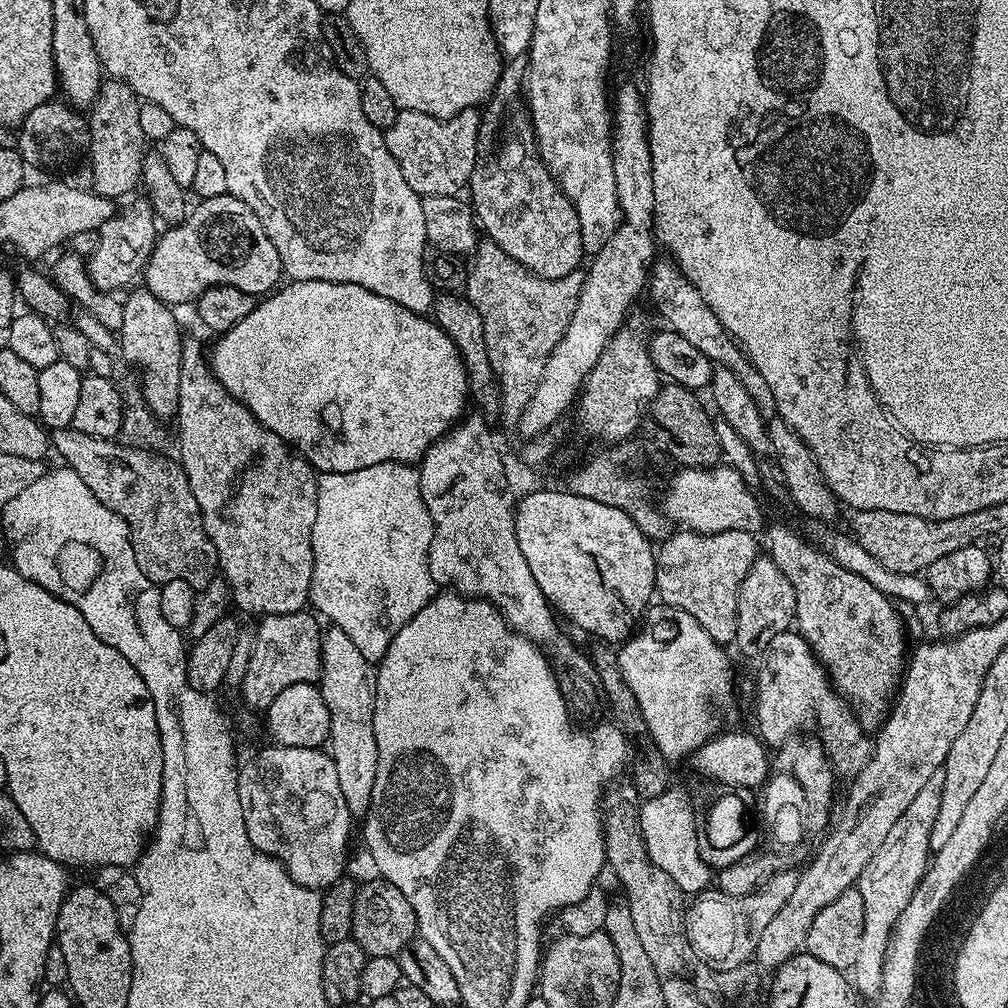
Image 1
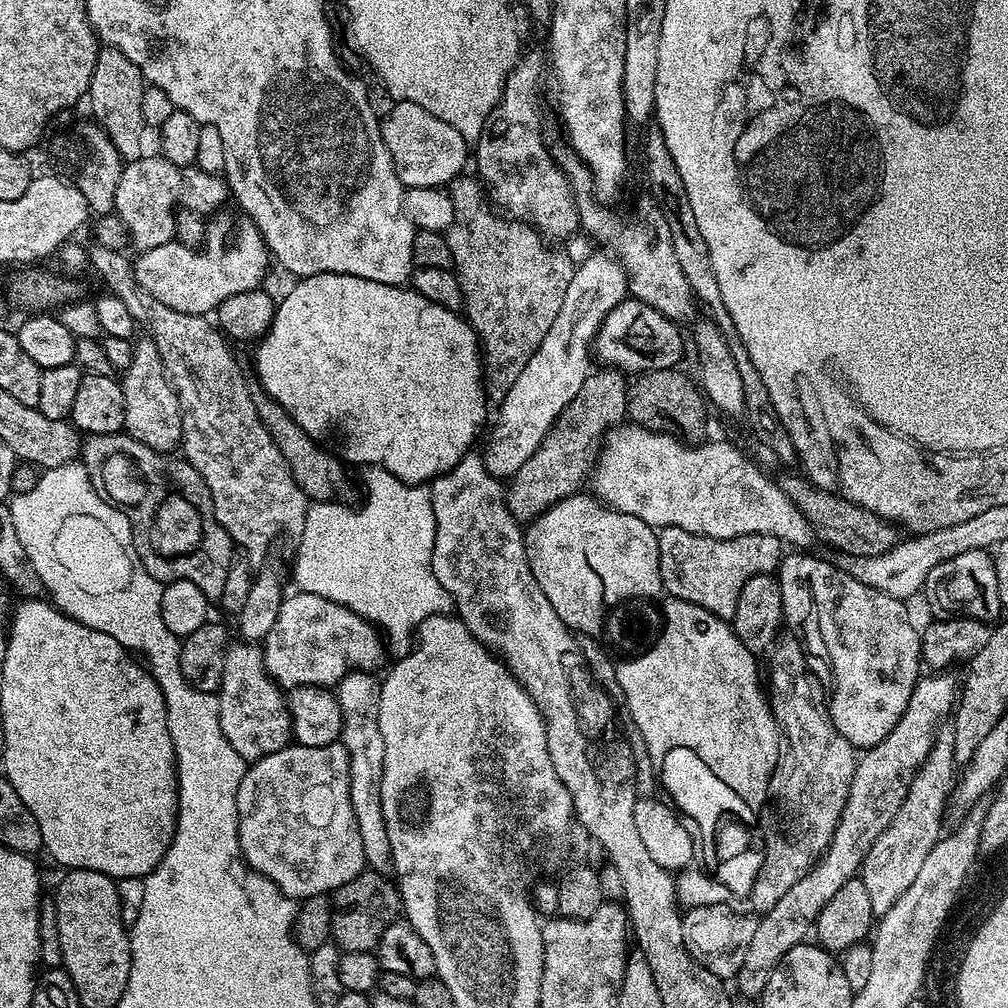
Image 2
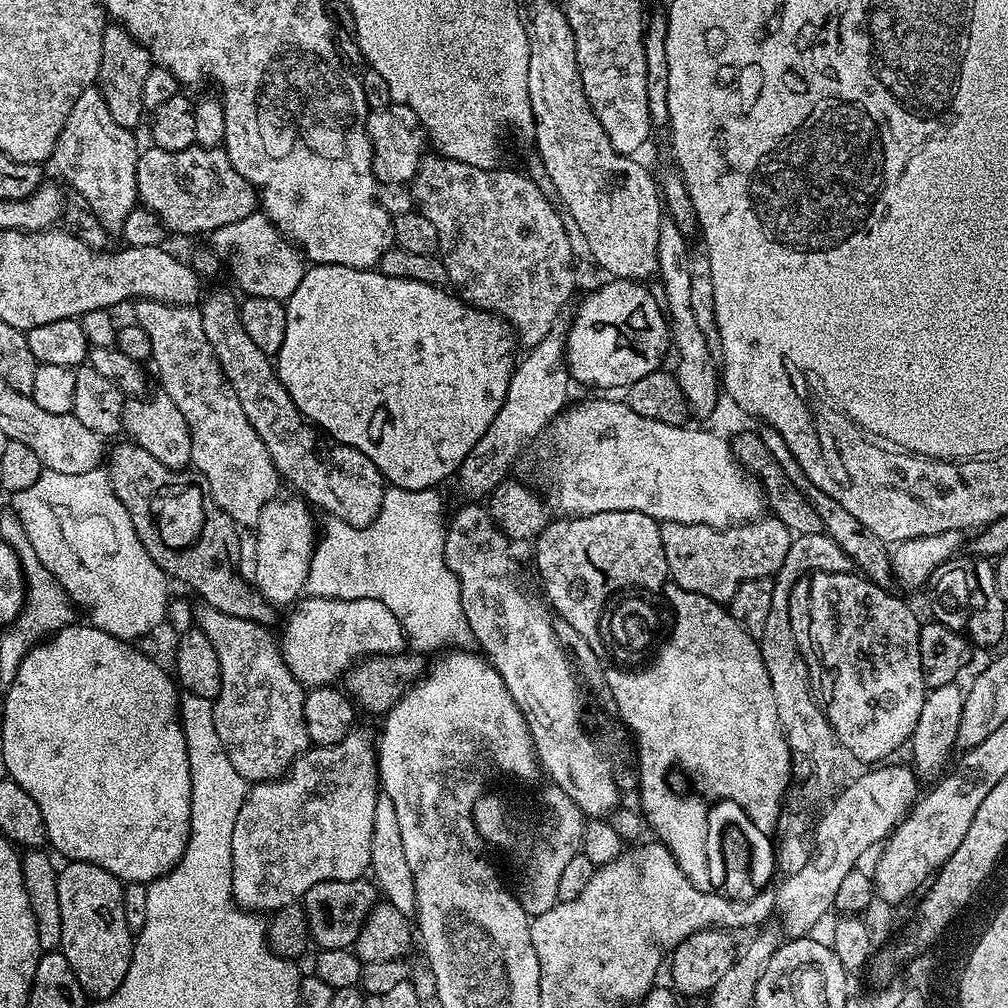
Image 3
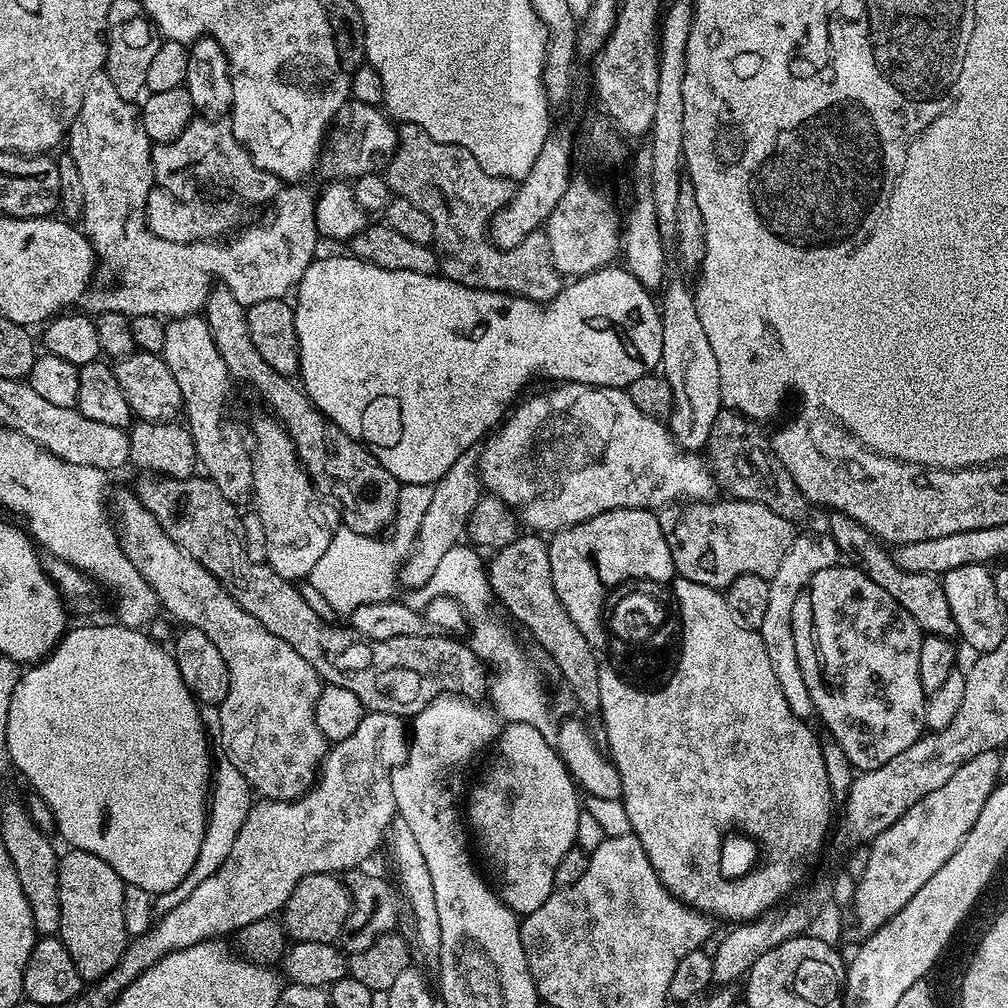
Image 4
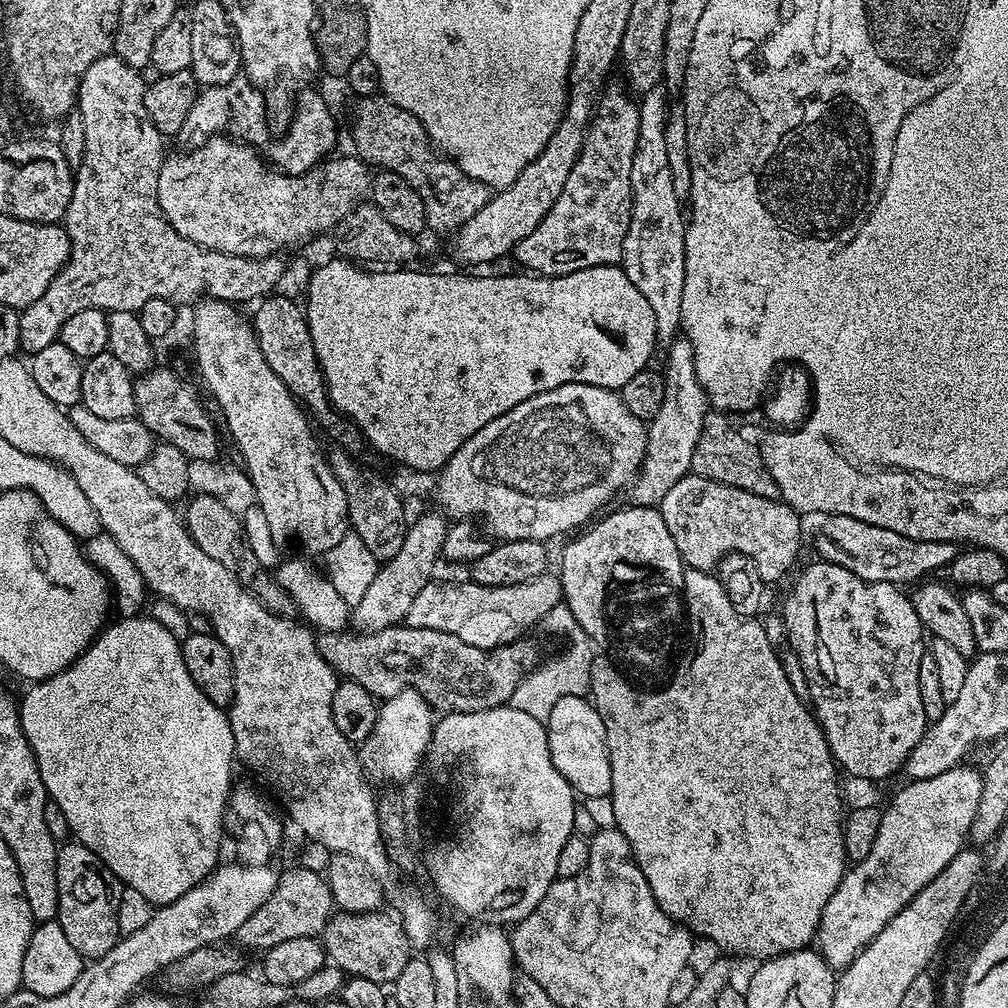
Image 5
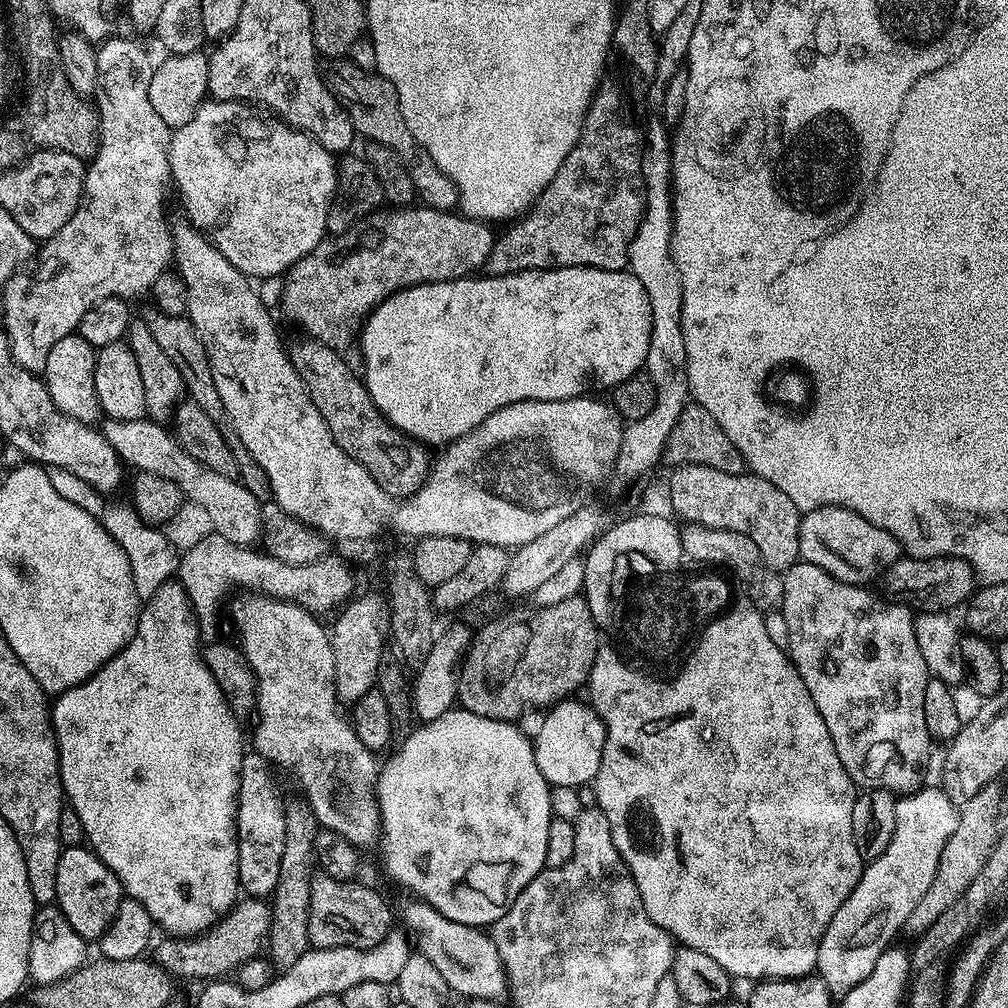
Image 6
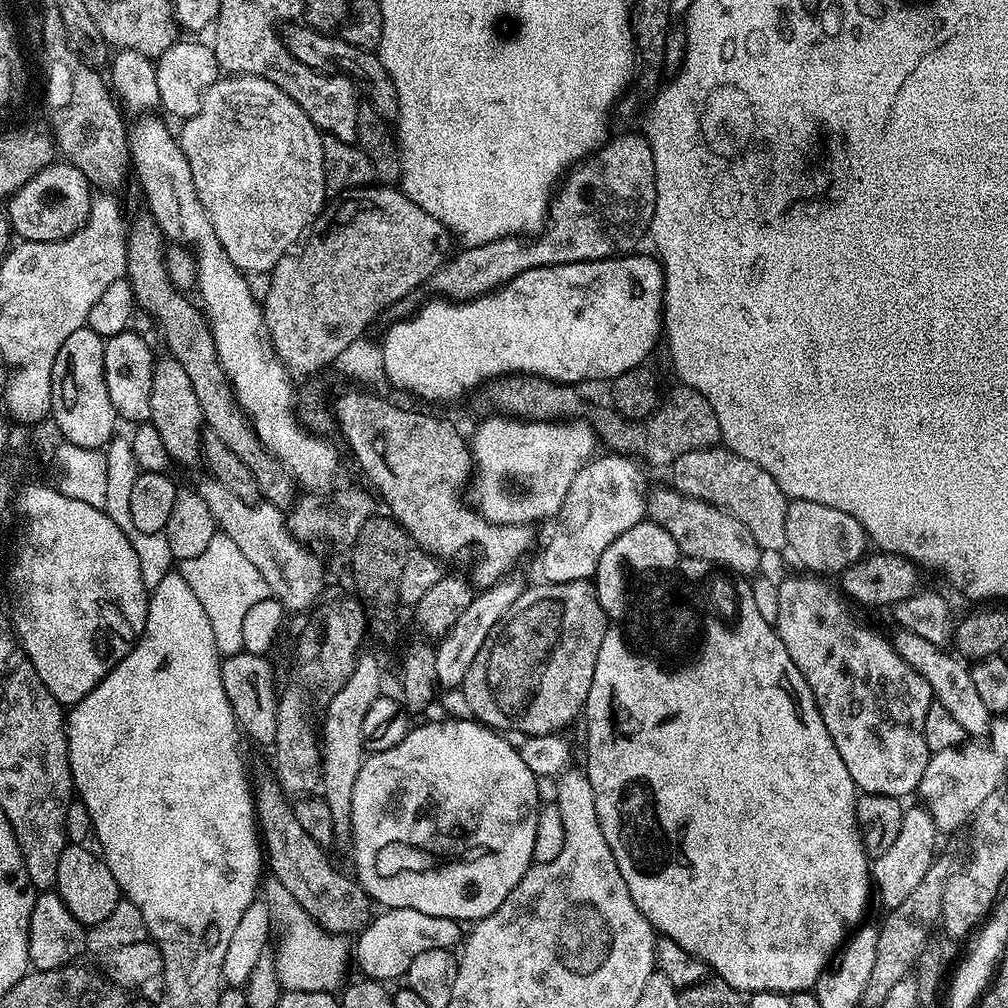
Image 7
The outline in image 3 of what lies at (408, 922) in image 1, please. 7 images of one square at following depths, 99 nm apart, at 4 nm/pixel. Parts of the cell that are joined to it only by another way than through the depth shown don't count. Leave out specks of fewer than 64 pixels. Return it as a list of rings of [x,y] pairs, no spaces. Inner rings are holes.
[[[371,879],[331,880],[310,886],[302,907],[308,919],[308,934],[320,948],[352,948],[368,915],[378,903],[378,889]]]

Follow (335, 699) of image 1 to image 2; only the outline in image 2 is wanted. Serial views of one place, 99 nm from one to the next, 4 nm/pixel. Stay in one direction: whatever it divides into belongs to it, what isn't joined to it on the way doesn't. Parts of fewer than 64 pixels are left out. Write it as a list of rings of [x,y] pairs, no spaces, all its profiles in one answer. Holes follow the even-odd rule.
[[[348,672],[340,679],[340,683],[335,685],[334,691],[338,698],[338,706],[342,710],[342,730],[340,731],[339,743],[344,745],[348,755],[348,777],[350,778],[350,806],[354,806],[354,818],[358,822],[358,834],[362,834],[362,854],[364,863],[373,872],[388,874],[392,872],[392,851],[390,850],[390,838],[386,834],[386,818],[382,818],[382,770],[384,769],[384,747],[382,746],[382,730],[378,730],[378,702],[380,701],[379,679],[375,680],[372,672]]]

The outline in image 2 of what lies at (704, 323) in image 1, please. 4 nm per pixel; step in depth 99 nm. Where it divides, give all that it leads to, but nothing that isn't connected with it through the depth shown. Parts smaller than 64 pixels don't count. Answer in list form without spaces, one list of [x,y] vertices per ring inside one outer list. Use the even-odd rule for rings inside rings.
[[[563,147],[555,149],[554,155],[556,163],[568,175],[572,191],[576,193],[576,207],[580,209],[583,231],[586,230],[590,235],[597,236],[604,243],[601,245],[611,249],[620,265],[624,267],[631,299],[641,300],[646,302],[646,306],[657,308],[666,319],[671,320],[677,326],[684,326],[687,320],[695,321],[698,316],[696,313],[698,304],[692,295],[686,275],[678,266],[670,228],[659,204],[649,202],[649,204],[642,205],[636,221],[633,224],[623,224],[614,213],[604,209],[607,207],[603,203],[594,199],[594,181],[592,171],[589,170],[587,164],[572,151],[571,147]]]

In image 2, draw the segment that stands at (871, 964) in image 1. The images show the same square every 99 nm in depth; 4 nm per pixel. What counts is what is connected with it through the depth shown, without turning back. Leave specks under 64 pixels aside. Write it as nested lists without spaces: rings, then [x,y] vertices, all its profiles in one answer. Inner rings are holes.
[[[944,722],[937,728],[934,746],[910,784],[910,790],[899,806],[898,813],[890,826],[874,840],[861,864],[860,879],[869,891],[873,915],[881,916],[887,913],[890,906],[910,888],[926,856],[940,839],[942,816],[955,787],[957,768],[954,758],[954,728],[950,722]]]

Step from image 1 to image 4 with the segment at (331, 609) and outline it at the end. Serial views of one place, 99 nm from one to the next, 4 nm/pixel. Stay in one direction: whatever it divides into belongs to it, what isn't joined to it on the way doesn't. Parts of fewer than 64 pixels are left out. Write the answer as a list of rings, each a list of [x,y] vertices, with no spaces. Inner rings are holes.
[[[405,484],[398,494],[396,519],[392,521],[387,535],[363,536],[354,534],[354,530],[349,528],[337,527],[334,538],[330,538],[330,546],[326,546],[326,554],[318,558],[310,577],[314,590],[318,590],[322,598],[326,598],[333,613],[351,614],[360,606],[382,604],[395,597],[392,595],[396,592],[396,584],[398,588],[404,561],[412,552],[418,526],[422,526],[426,506],[430,506],[433,499],[434,490],[431,484]],[[457,546],[452,548],[442,557],[442,562],[438,562],[438,570],[434,570],[434,576],[430,578],[426,585],[426,592],[429,597],[447,596],[450,600],[457,600],[460,607],[464,610],[470,624],[470,632],[472,628],[472,640],[470,639],[470,647],[485,665],[494,673],[494,679],[490,684],[491,705],[495,711],[499,713],[505,721],[515,724],[525,724],[526,726],[534,726],[543,736],[551,737],[554,732],[554,722],[552,724],[552,712],[548,709],[548,696],[544,693],[544,688],[540,685],[540,680],[536,677],[536,672],[530,665],[524,664],[524,656],[504,637],[504,632],[496,624],[487,624],[486,621],[480,620],[484,616],[484,596],[480,591],[488,588],[488,573],[486,571],[485,561],[480,561],[481,553],[475,547]]]

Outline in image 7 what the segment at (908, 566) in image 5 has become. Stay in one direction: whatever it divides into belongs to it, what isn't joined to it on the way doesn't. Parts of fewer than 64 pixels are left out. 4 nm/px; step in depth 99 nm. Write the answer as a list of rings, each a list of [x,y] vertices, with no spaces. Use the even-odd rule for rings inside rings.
[[[792,500],[789,503],[788,509],[786,510],[786,538],[788,539],[787,547],[792,548],[792,552],[805,564],[807,571],[812,574],[820,574],[816,572],[833,572],[833,574],[839,573],[842,568],[842,564],[838,561],[832,560],[840,551],[844,548],[845,561],[855,562],[864,559],[866,555],[866,549],[864,544],[869,543],[868,535],[864,532],[864,529],[856,526],[853,527],[853,532],[847,532],[844,529],[844,523],[849,523],[850,518],[845,512],[839,512],[834,510],[830,506],[822,506],[821,500],[816,502],[810,502],[809,500]]]

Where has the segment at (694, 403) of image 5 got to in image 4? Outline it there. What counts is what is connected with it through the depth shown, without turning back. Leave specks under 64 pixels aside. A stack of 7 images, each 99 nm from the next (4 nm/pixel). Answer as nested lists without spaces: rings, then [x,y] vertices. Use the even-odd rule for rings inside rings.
[[[669,279],[662,289],[664,301],[659,301],[660,321],[662,322],[662,374],[670,382],[674,394],[672,414],[666,427],[676,440],[676,445],[686,452],[699,453],[707,449],[710,430],[714,418],[722,410],[720,402],[720,363],[710,350],[710,338],[702,330],[698,318],[696,297],[691,287],[687,288],[680,280]]]

